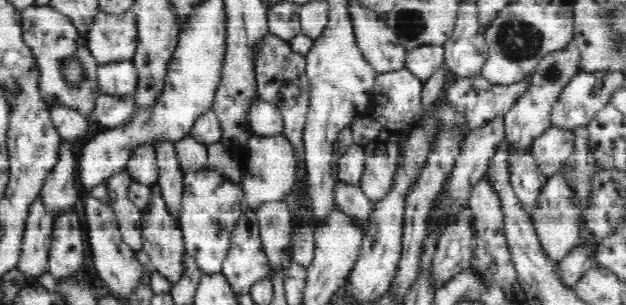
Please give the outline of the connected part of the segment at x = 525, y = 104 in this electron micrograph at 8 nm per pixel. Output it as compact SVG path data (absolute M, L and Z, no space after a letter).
M565 45L559 51L545 55L537 63L536 69L529 75L530 87L504 115L505 141L509 143L512 151L530 153L531 143L537 139L545 129L551 127L550 111L556 105L560 93L567 87L571 78L581 73L581 54L573 45Z

